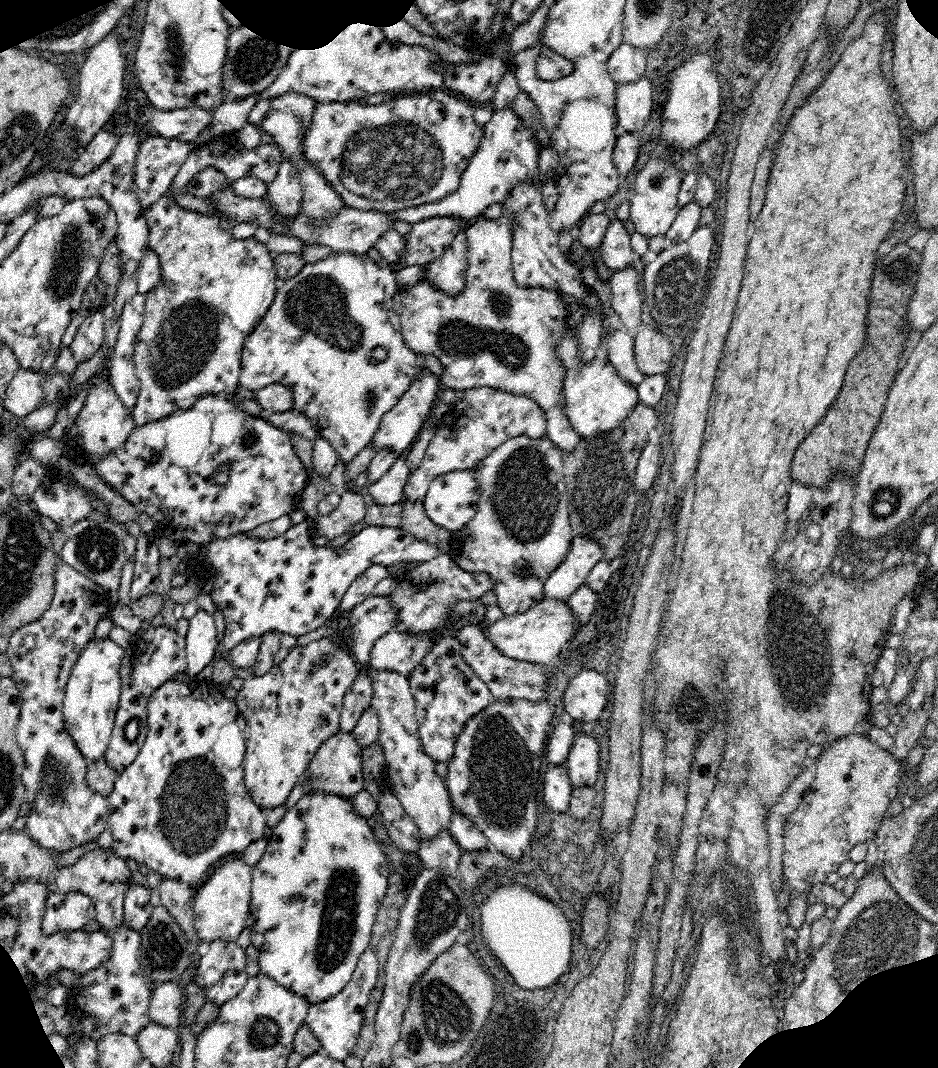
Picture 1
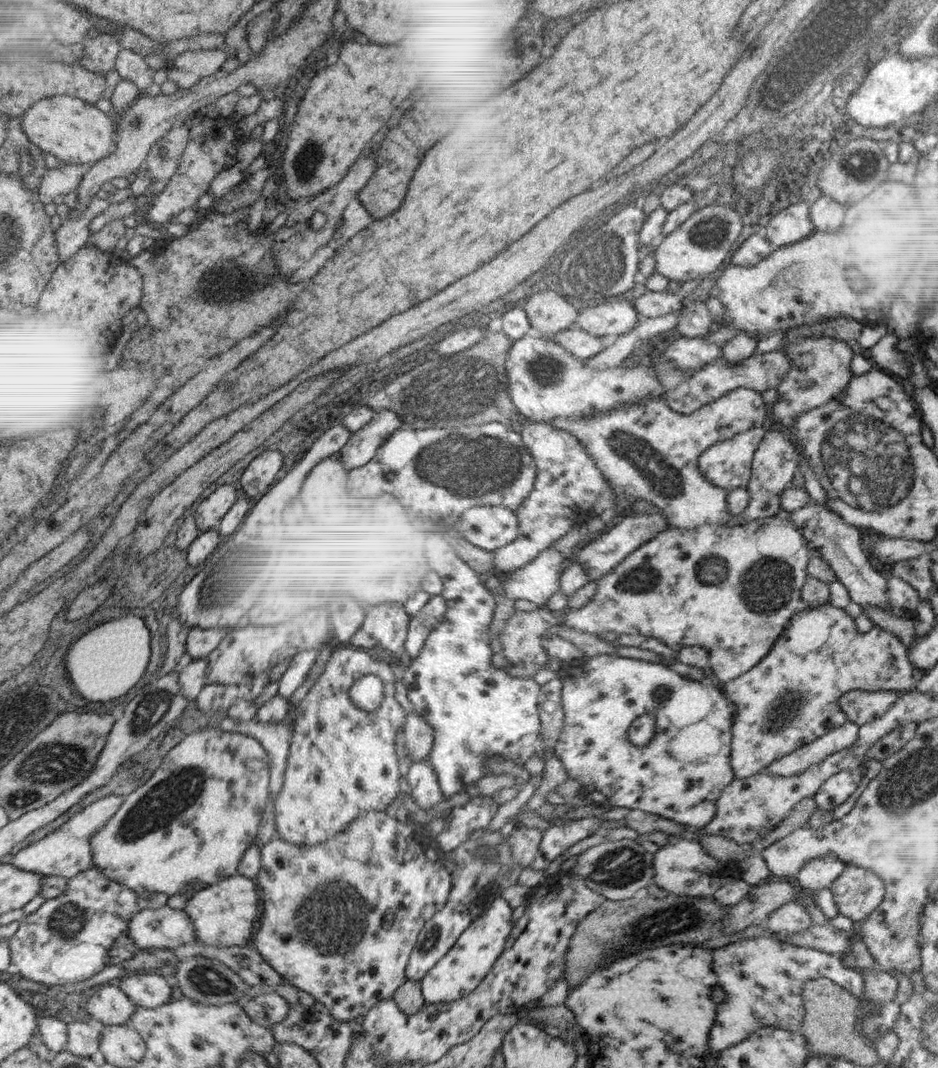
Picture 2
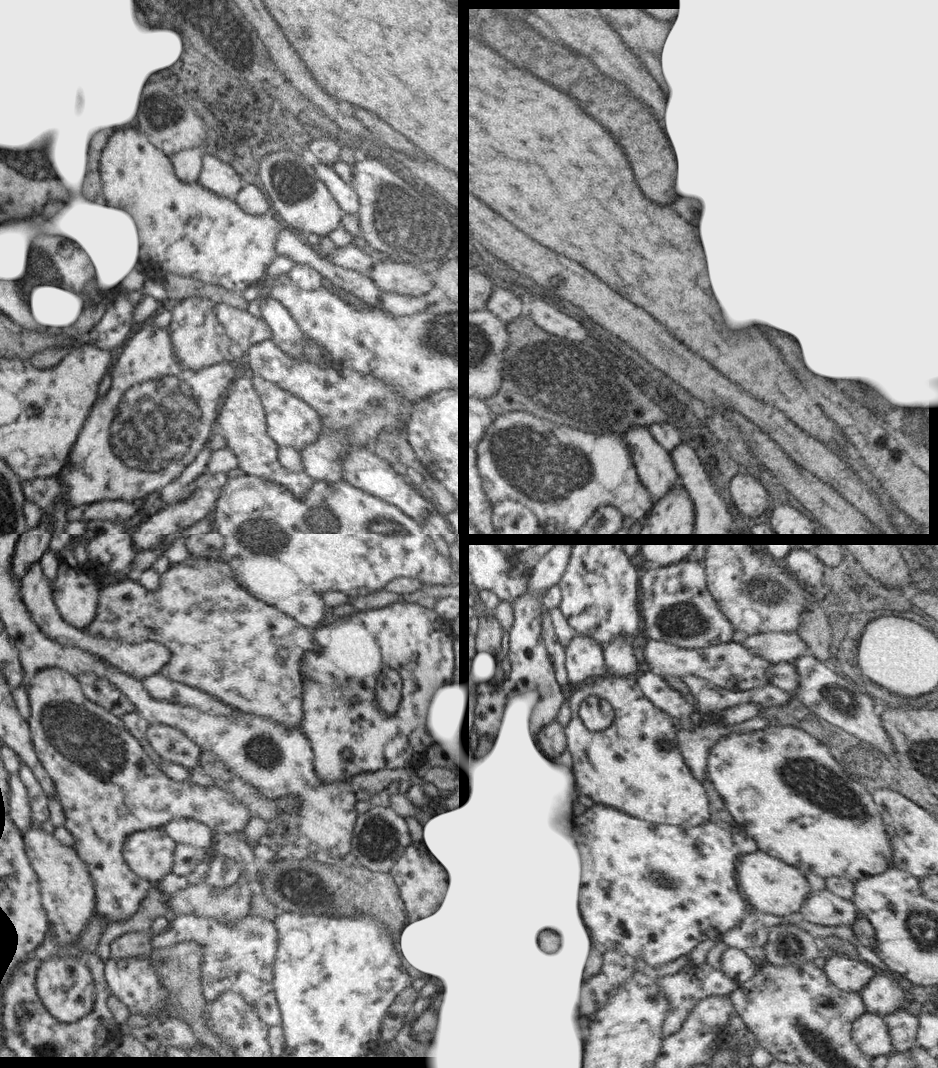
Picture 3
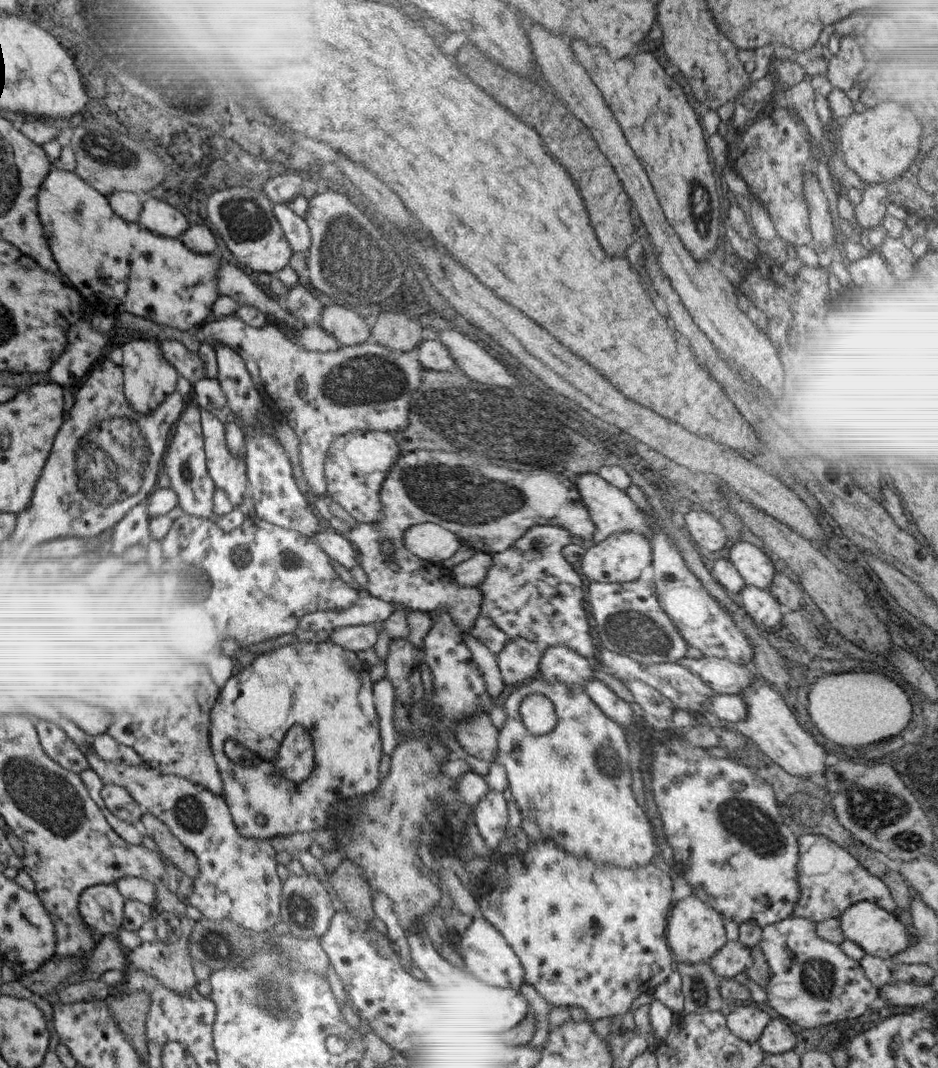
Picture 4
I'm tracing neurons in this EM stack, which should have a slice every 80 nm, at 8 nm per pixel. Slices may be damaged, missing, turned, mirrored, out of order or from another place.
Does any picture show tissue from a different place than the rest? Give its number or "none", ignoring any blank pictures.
none

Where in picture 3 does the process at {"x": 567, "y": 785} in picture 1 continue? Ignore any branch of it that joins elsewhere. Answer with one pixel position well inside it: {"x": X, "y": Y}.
{"x": 804, "y": 564}

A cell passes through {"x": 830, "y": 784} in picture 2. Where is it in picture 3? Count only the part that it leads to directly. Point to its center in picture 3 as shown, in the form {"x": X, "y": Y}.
{"x": 167, "y": 741}

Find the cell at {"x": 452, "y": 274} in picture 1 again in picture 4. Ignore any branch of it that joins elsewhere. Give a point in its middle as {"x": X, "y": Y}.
{"x": 229, "y": 472}

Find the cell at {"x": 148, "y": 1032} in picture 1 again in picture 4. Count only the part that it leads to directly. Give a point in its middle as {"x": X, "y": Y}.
{"x": 777, "y": 1039}

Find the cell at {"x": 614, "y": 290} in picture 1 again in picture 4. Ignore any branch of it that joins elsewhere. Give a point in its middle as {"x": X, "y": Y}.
{"x": 345, "y": 323}

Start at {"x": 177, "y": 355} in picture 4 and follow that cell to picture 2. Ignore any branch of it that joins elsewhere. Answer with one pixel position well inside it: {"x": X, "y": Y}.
{"x": 686, "y": 390}

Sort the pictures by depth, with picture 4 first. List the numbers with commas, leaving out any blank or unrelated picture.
4, 3, 2, 1

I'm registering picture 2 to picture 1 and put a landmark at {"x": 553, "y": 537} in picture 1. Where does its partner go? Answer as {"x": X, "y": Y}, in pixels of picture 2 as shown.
{"x": 416, "y": 442}

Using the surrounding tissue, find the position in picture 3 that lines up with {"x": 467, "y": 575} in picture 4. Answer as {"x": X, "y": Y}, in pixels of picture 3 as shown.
{"x": 548, "y": 569}

